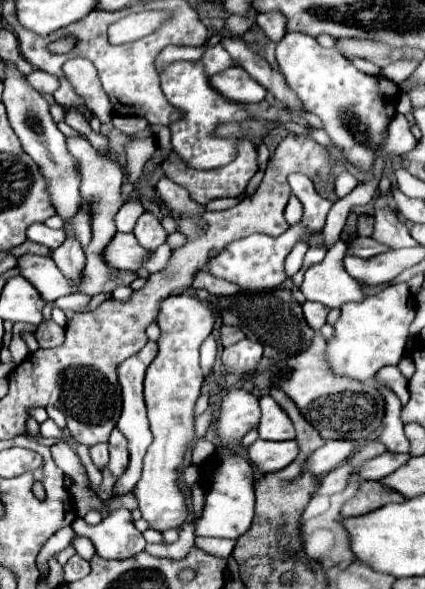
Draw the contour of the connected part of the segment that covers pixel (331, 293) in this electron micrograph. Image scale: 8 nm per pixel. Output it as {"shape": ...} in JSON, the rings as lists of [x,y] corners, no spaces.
{"shape":[[[335,242],[329,250],[323,262],[311,266],[305,272],[305,280],[301,284],[301,292],[307,300],[321,302],[327,308],[339,308],[347,302],[361,302],[365,300],[363,286],[349,278],[349,274],[343,268],[343,256],[345,256],[345,242]]]}

